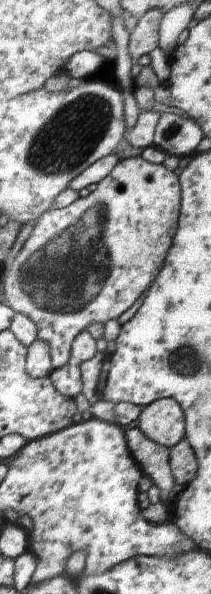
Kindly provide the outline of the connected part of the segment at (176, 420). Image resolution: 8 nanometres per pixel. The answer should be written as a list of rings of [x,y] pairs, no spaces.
[[[158,398],[143,407],[138,421],[142,433],[164,447],[174,447],[185,439],[184,411],[172,398]]]

